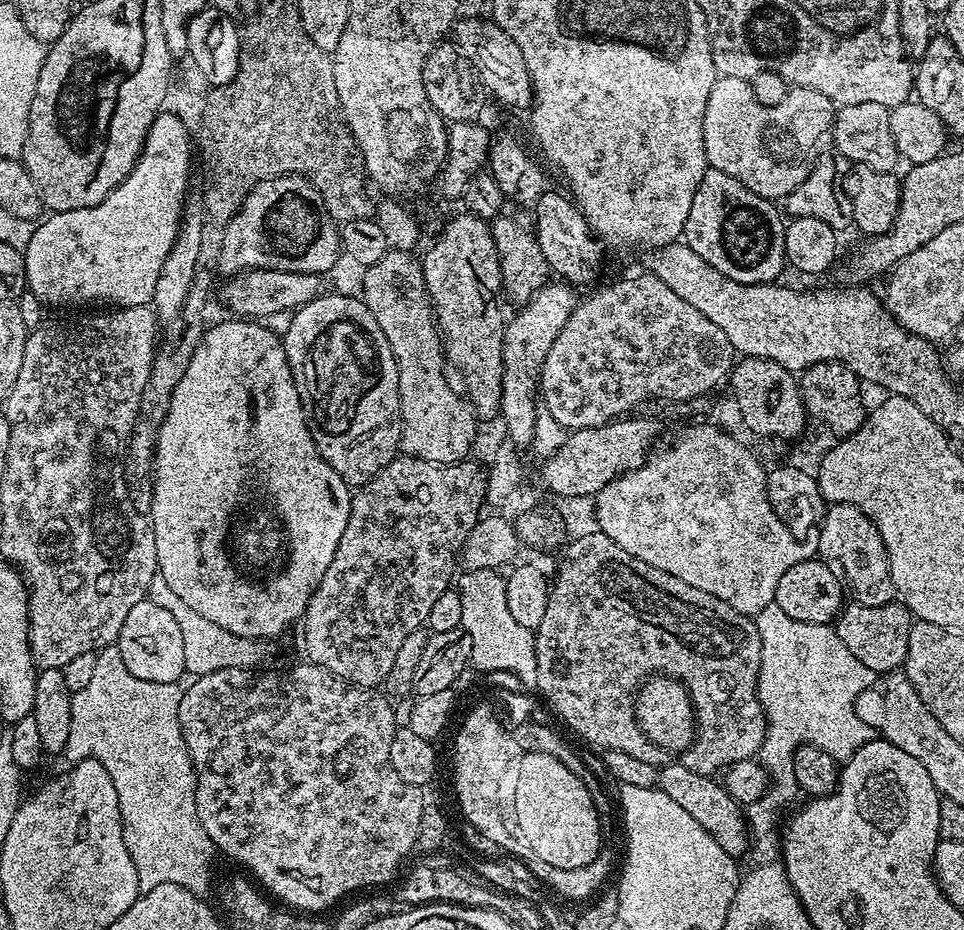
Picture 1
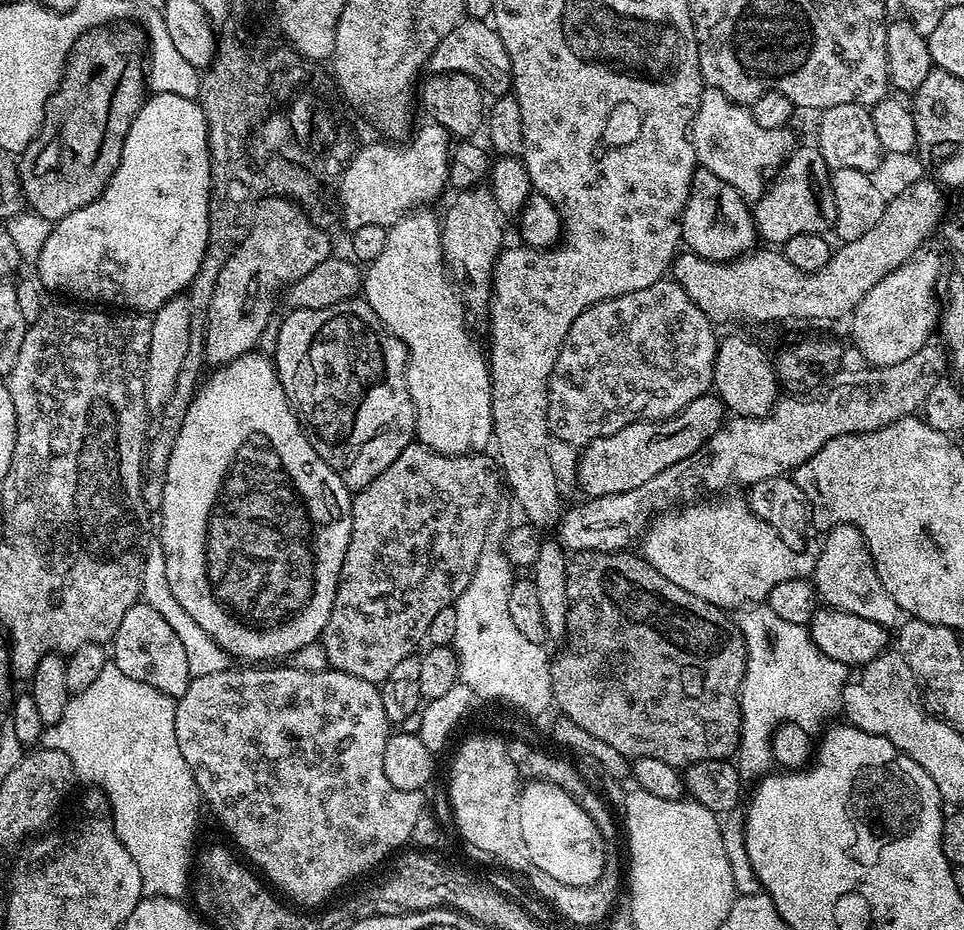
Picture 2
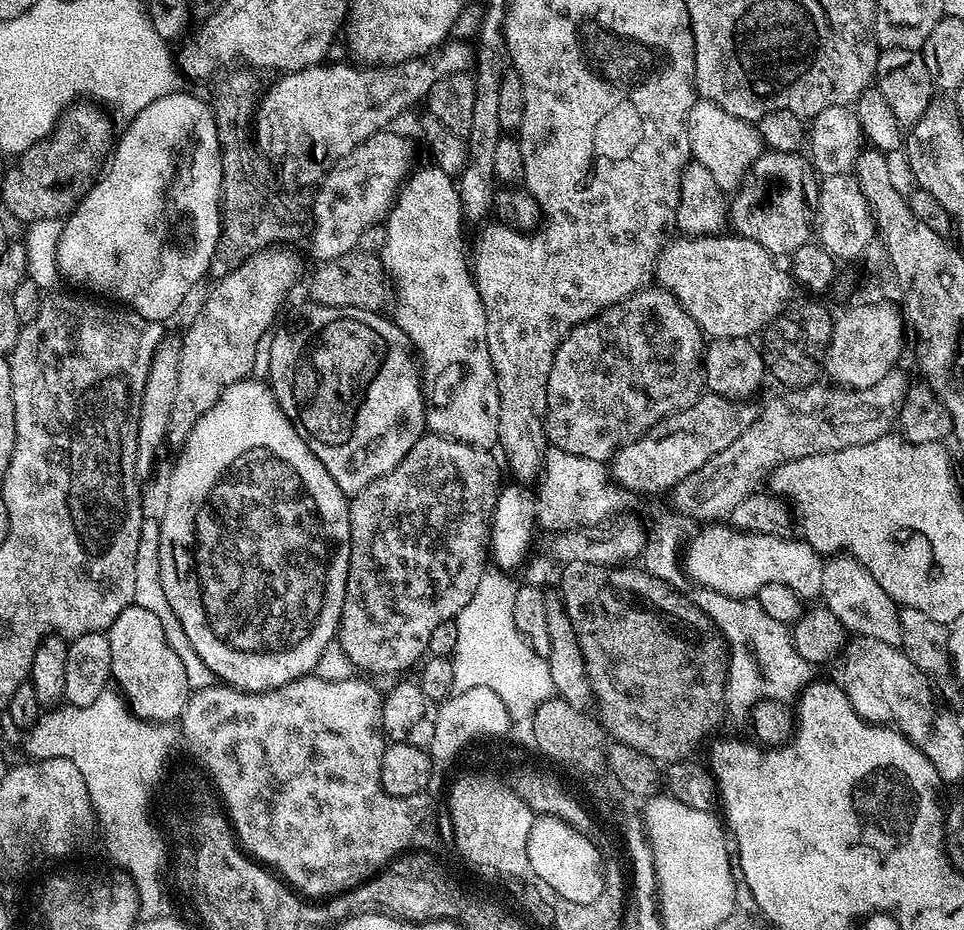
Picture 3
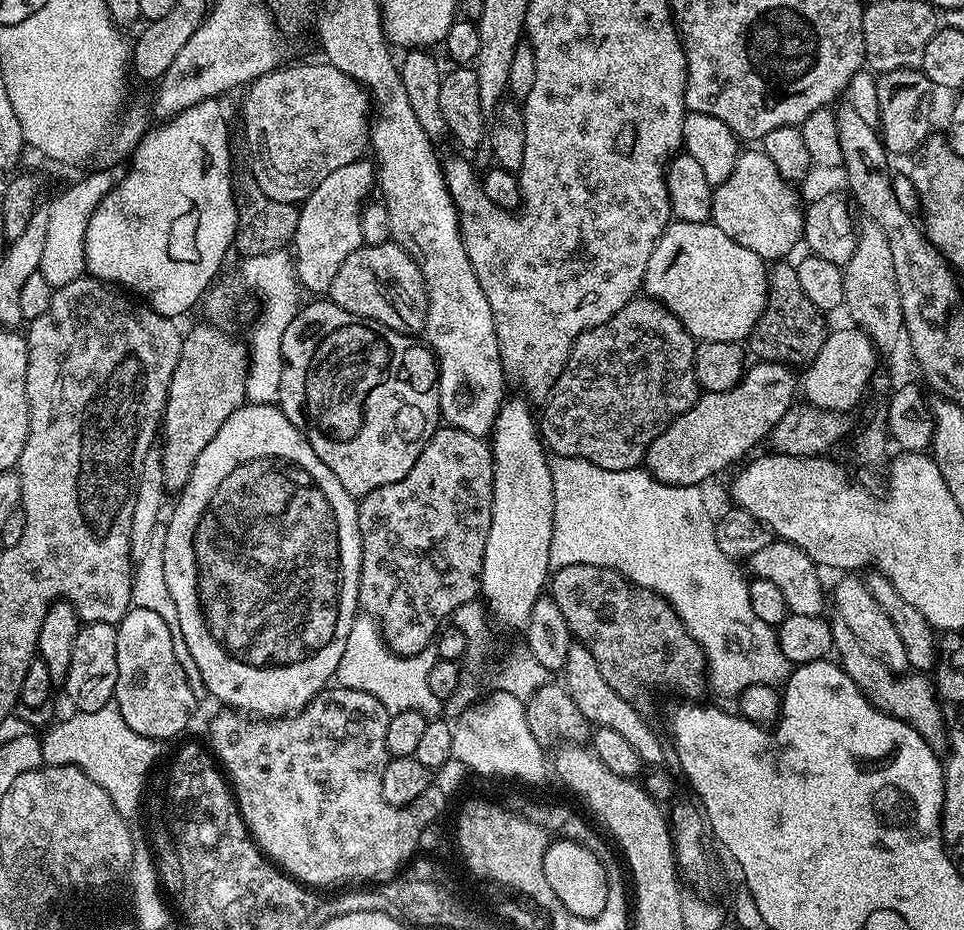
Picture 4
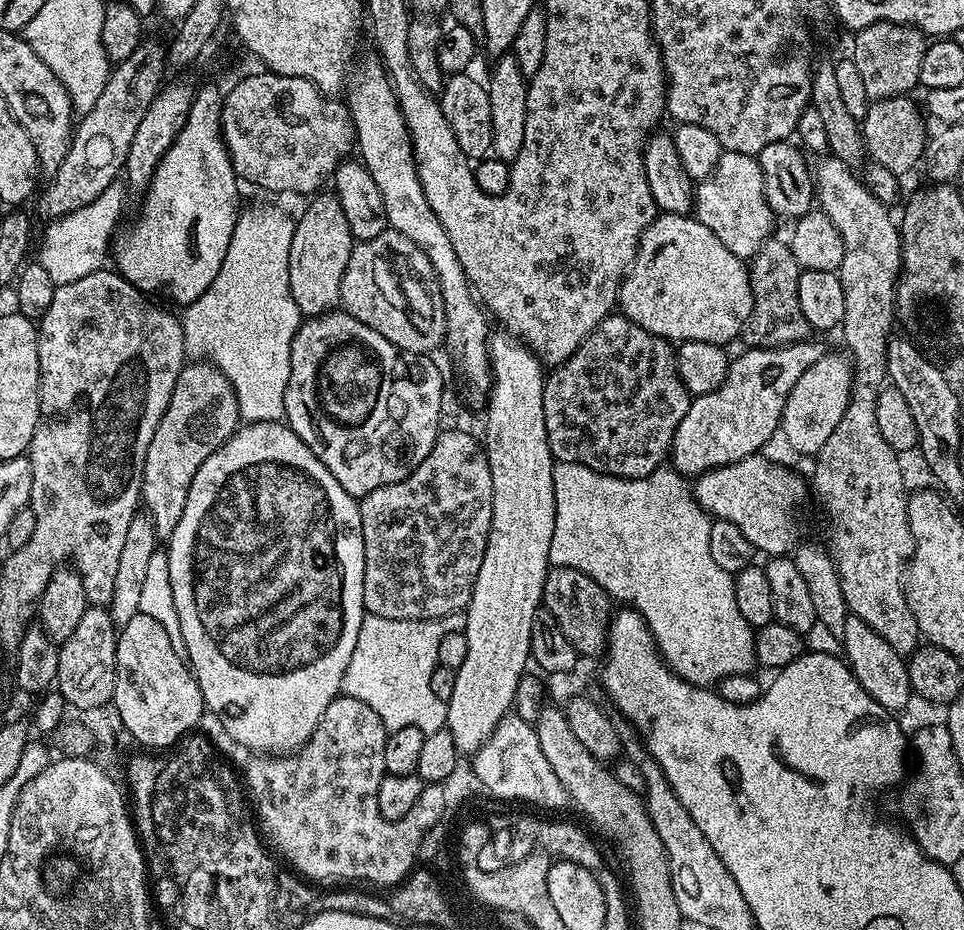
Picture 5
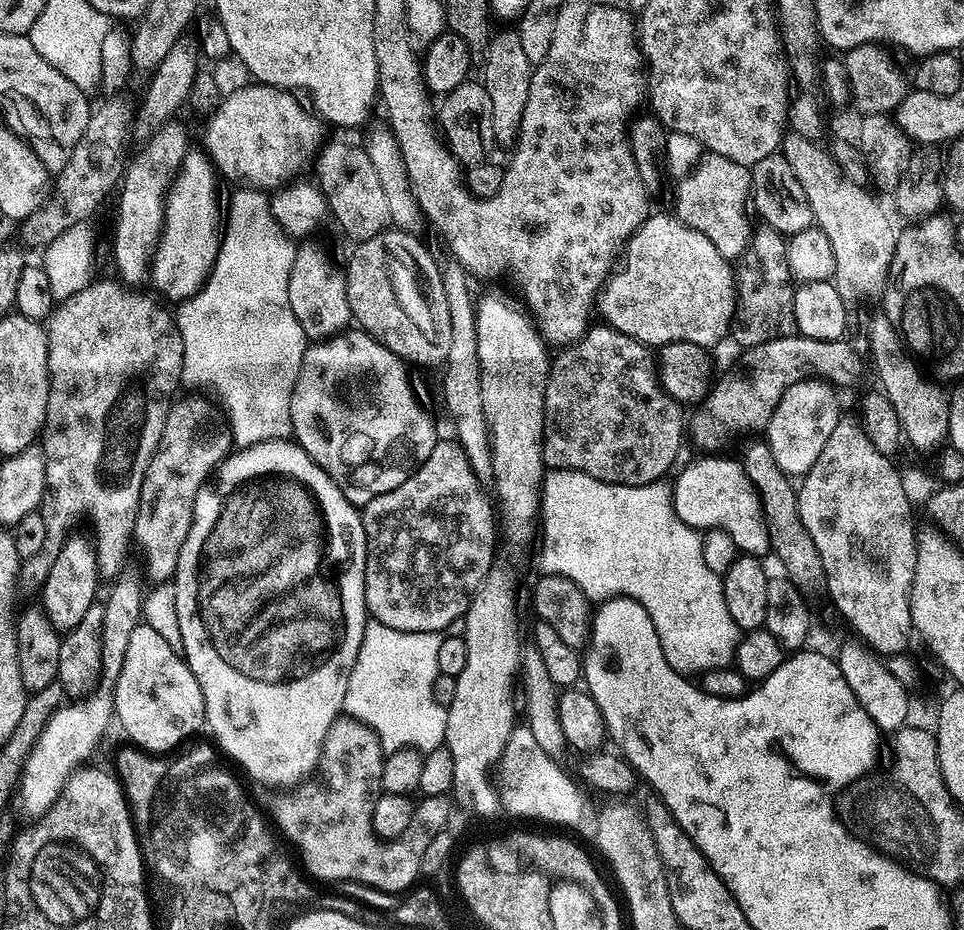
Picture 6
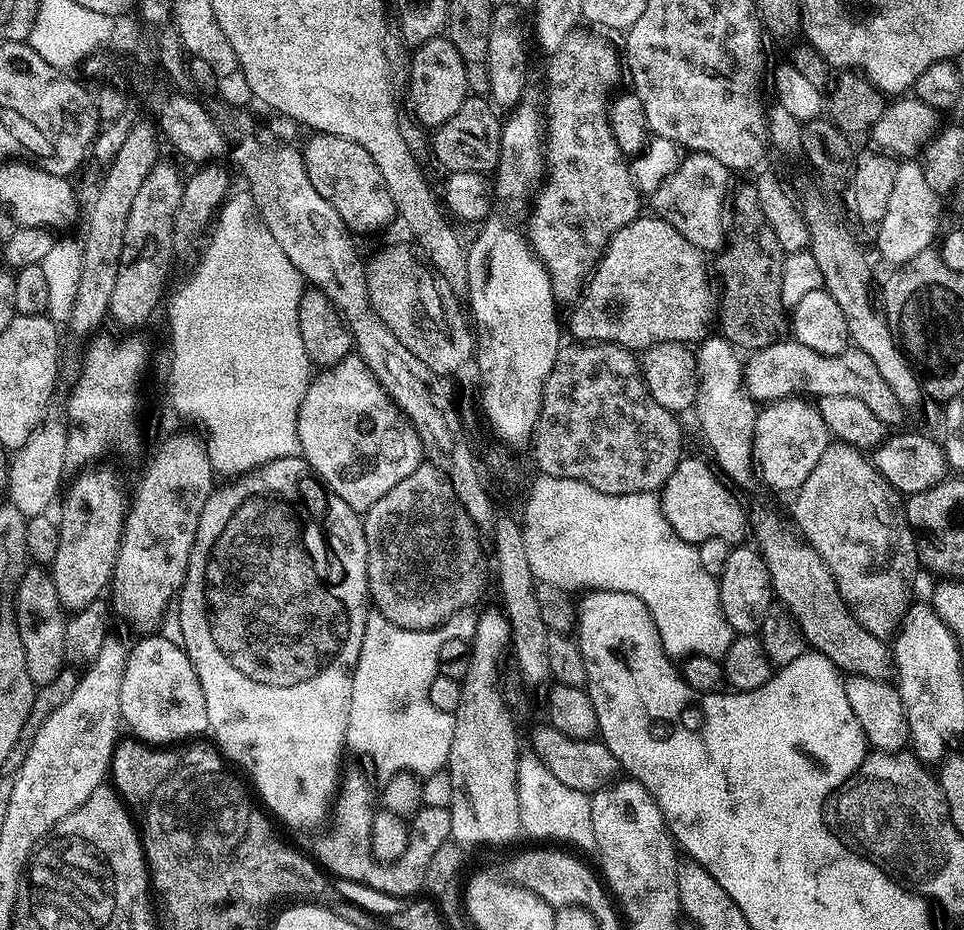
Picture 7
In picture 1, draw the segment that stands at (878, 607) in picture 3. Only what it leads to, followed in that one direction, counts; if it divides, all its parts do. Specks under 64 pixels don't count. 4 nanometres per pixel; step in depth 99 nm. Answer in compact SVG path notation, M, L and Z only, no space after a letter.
M828 504L818 527L820 527L819 559L823 560L826 566L830 566L833 574L839 576L847 595L855 603L862 606L886 606L897 599L896 587L890 578L890 566L886 546L882 542L882 534L878 534L878 526L874 526L874 522L870 522L870 518L866 518L866 514L862 514L862 510L858 510L858 506Z

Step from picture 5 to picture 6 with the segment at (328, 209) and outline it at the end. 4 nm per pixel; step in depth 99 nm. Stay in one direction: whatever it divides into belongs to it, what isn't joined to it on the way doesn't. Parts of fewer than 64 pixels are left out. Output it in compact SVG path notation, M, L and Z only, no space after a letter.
M301 247L297 251L292 263L288 293L290 310L294 310L294 318L298 318L298 326L302 326L309 341L330 340L353 323L345 275L341 271L339 273L316 248Z

